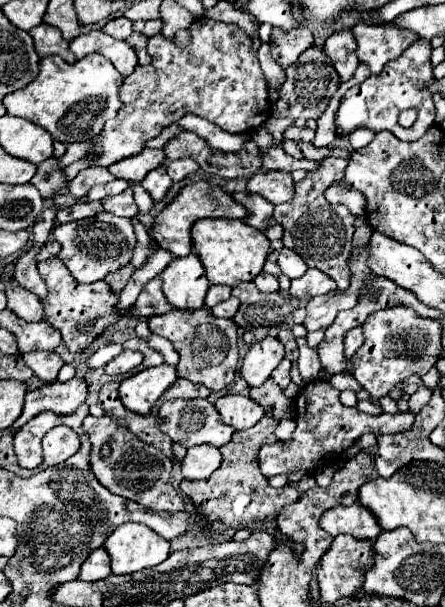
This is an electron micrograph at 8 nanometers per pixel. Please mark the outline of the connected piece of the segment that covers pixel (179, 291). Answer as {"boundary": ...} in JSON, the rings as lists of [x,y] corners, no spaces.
{"boundary":[[[190,253],[186,257],[174,257],[170,265],[160,273],[160,279],[164,281],[162,291],[166,299],[176,307],[176,309],[200,309],[204,307],[204,297],[208,291],[208,279],[202,269],[202,263],[196,253]]]}

